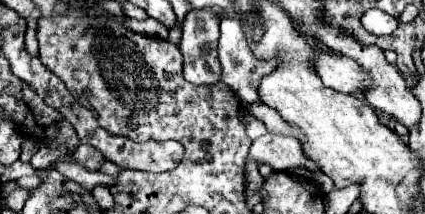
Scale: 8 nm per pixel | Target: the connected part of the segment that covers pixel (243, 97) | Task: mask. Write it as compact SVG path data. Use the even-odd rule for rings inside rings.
M222 19L222 23L220 23L218 55L220 55L220 63L222 63L222 83L238 95L238 101L242 105L256 103L256 101L260 101L260 97L258 97L258 79L262 79L262 75L268 75L276 67L276 63L270 63L270 59L264 59L264 61L256 59L249 50L245 34L241 30L241 23L234 21L239 20Z

